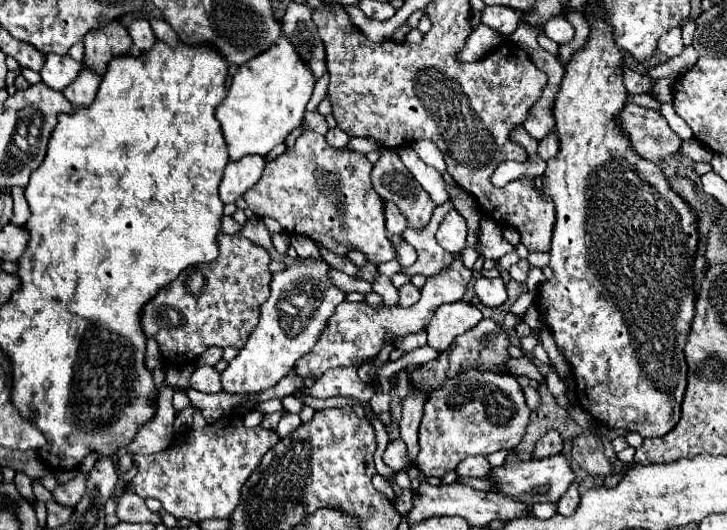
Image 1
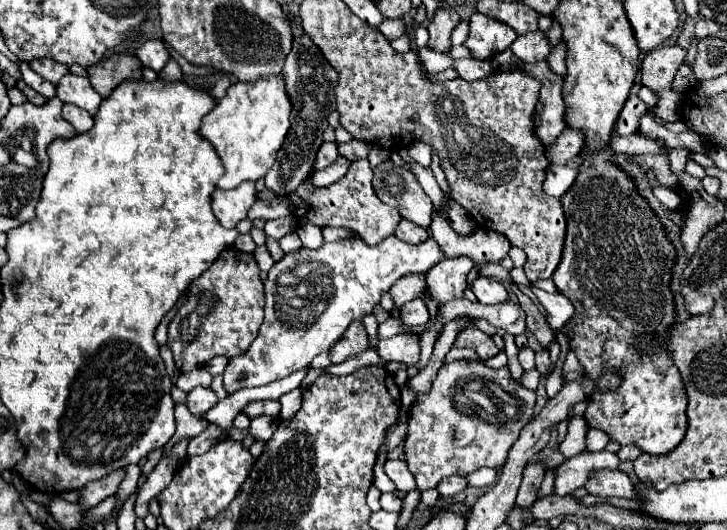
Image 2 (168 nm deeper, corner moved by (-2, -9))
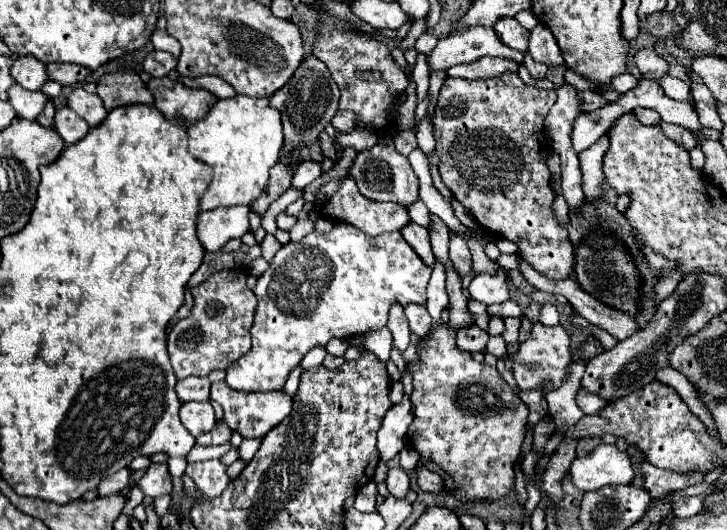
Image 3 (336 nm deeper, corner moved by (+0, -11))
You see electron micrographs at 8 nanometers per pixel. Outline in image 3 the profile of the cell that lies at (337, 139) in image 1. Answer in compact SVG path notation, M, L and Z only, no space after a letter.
M301 162L293 174L293 180L291 180L291 188L295 190L303 190L307 188L315 178L321 176L321 164L317 162Z

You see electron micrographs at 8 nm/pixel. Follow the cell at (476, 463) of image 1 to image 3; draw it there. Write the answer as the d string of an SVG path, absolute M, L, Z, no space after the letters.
M417 468L417 484L423 492L441 492L443 490L443 478L437 472L431 472L427 468Z

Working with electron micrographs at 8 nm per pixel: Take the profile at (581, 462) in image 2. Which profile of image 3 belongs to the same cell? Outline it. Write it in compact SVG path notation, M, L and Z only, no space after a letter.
M599 444L591 454L573 460L569 476L579 490L589 492L609 484L631 484L635 470L629 452L619 450L615 444Z

